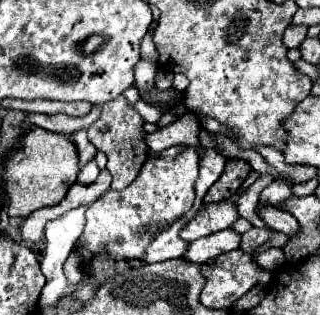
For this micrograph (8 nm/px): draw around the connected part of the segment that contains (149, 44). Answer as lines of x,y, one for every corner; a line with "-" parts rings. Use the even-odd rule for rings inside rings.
149,30
147,34
144,36
140,45
140,55
141,58
150,60
151,62
159,66
159,53
153,42
152,35
152,31

